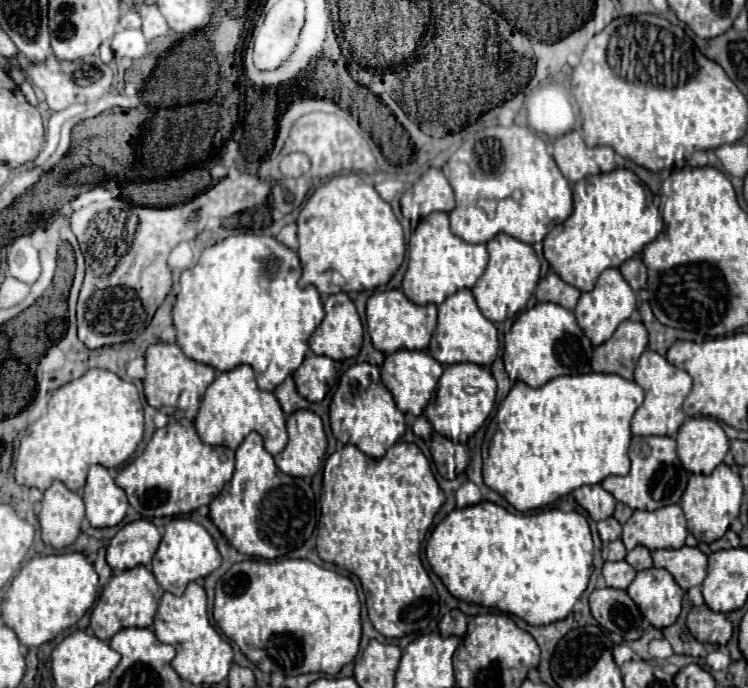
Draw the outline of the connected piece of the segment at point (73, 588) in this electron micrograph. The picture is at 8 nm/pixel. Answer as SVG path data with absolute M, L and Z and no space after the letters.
M84 552L34 556L12 580L2 602L2 618L6 626L14 628L26 648L34 648L74 626L94 604L96 596L98 574Z

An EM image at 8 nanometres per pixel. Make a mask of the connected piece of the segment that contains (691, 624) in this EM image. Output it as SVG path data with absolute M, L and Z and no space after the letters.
M706 604L692 606L686 624L692 636L700 642L724 646L732 638L732 622L724 614L712 612Z

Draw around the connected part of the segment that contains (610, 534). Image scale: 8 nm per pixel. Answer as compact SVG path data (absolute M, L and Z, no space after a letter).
M606 518L606 520L598 522L598 534L604 544L618 540L622 536L622 524L616 518Z

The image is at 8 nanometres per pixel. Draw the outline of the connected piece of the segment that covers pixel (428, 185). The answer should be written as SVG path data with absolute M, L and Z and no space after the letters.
M428 168L422 178L400 198L402 214L416 224L432 212L450 212L454 210L454 192L438 168Z

